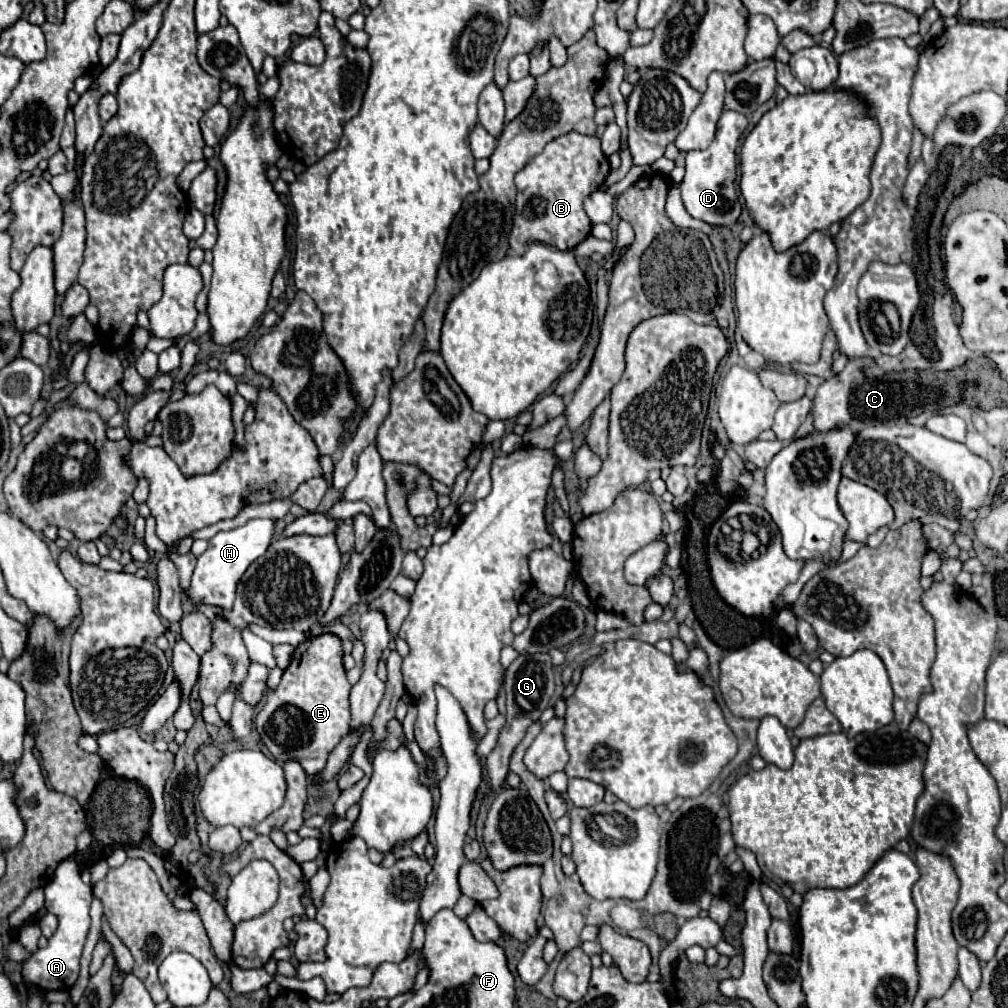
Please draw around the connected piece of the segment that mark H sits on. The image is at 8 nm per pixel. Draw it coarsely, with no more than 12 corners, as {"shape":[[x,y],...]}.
{"shape":[[274,520],[218,532],[198,556],[194,602],[232,610],[234,588],[272,542]]}

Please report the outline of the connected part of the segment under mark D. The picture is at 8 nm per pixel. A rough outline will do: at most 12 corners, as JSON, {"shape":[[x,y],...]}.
{"shape":[[724,110],[714,142],[686,154],[690,216],[732,226],[736,148],[748,116]]}

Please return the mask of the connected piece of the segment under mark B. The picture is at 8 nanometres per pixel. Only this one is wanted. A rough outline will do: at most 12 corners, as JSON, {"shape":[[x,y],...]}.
{"shape":[[598,136],[554,138],[516,174],[510,248],[574,250],[610,172]]}

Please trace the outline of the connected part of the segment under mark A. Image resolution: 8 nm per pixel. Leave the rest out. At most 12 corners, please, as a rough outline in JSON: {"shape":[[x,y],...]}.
{"shape":[[76,860],[44,888],[60,924],[24,964],[24,982],[70,990],[90,928],[92,888]]}

